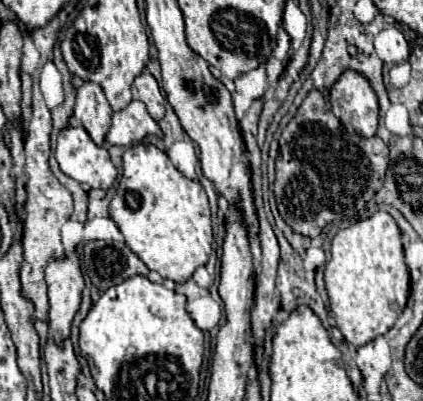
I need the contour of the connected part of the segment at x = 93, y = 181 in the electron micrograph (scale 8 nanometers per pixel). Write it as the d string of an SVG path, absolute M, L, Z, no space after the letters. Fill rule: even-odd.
M69 127L59 133L55 159L67 177L91 189L109 189L117 179L107 149L97 147L83 127Z

